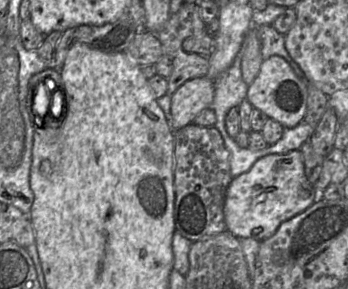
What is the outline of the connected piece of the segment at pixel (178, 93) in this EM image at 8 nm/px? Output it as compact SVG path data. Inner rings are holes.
M208 77L193 78L182 84L171 95L172 129L193 123L203 109L211 107L214 94L214 81Z

